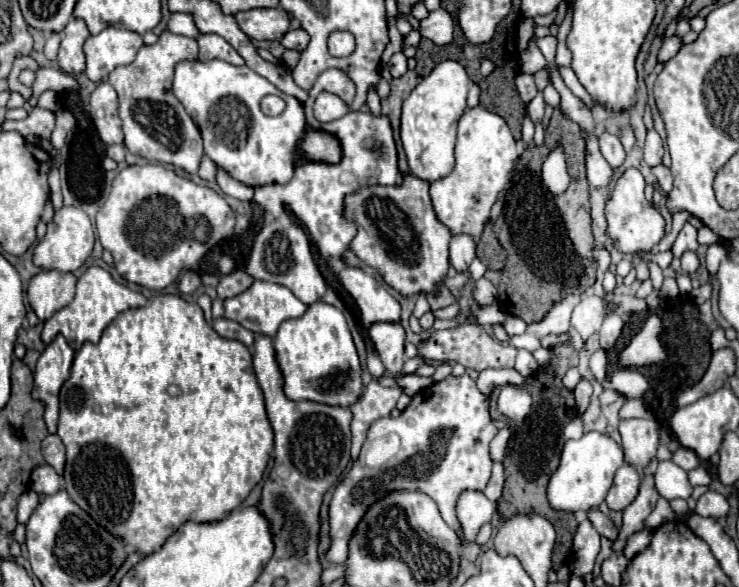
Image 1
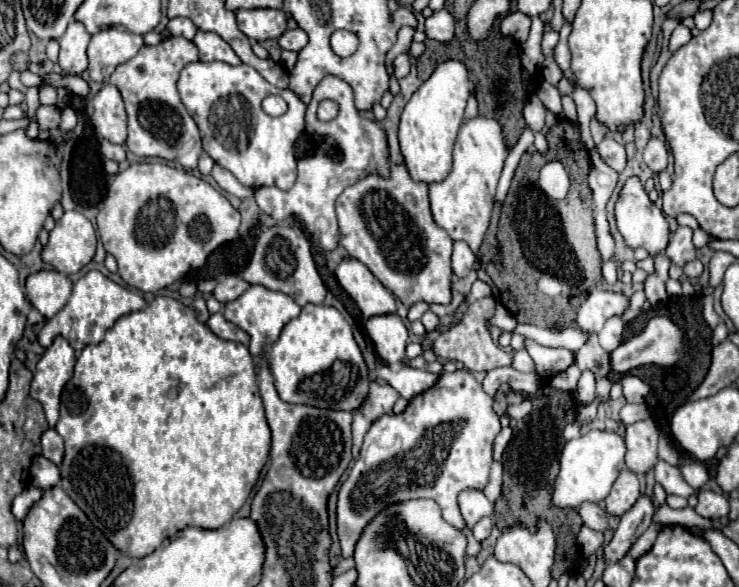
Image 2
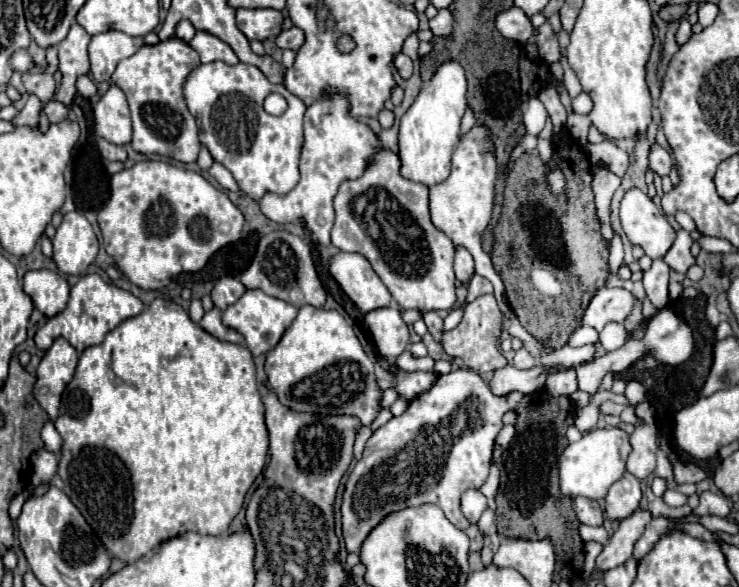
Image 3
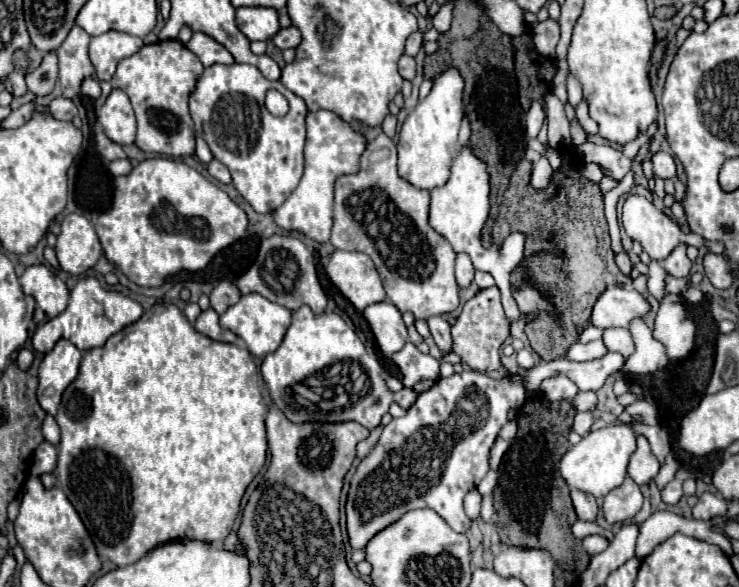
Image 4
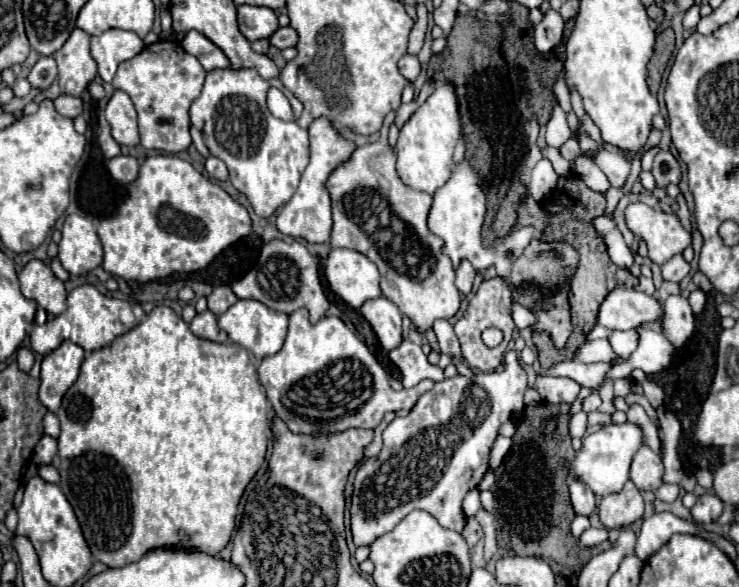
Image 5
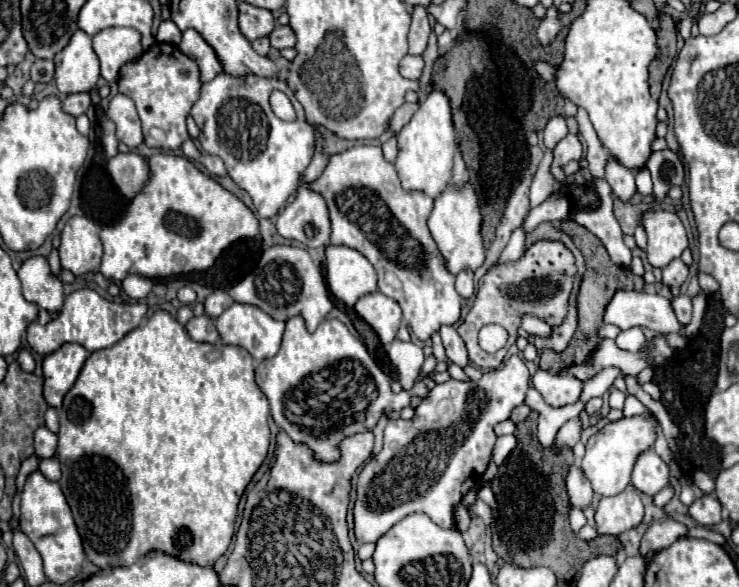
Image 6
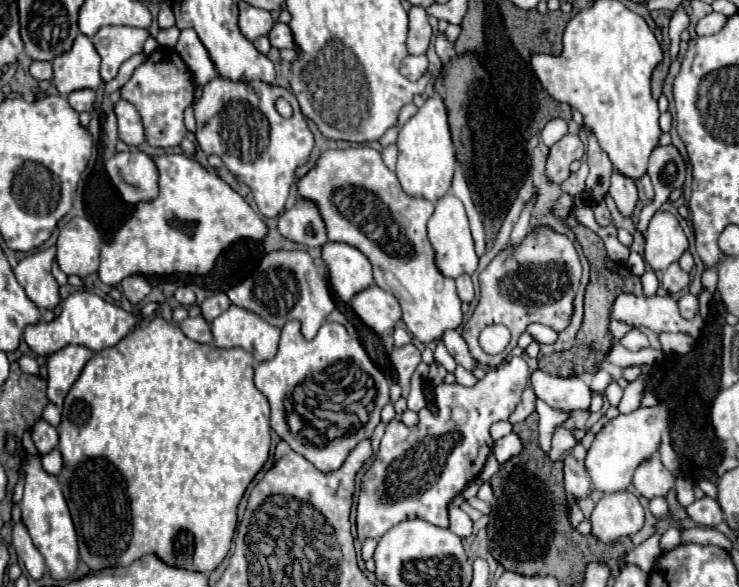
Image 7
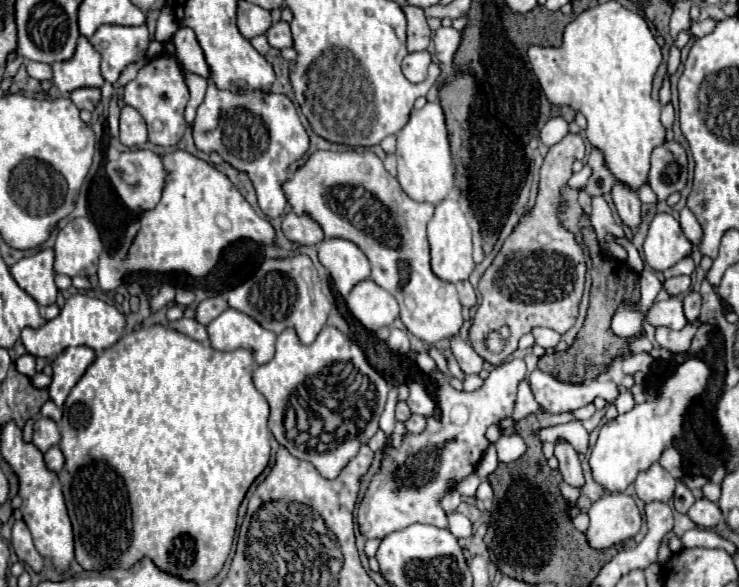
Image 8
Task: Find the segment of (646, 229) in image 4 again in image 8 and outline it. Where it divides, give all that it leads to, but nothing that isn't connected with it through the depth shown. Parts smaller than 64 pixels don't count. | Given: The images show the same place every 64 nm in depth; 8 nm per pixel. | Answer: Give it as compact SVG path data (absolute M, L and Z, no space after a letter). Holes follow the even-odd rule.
M656 214L652 218L644 242L644 256L656 272L668 270L684 256L688 256L690 250L692 244L684 236L680 222L672 214Z

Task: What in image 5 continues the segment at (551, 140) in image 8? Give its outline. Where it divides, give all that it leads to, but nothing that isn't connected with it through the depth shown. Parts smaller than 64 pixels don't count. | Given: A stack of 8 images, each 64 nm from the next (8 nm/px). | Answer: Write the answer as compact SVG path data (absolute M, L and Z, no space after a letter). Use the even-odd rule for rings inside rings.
M554 104L552 116L546 124L546 144L560 148L570 136L572 136L572 132L570 132L568 122L566 122L566 112L558 104Z

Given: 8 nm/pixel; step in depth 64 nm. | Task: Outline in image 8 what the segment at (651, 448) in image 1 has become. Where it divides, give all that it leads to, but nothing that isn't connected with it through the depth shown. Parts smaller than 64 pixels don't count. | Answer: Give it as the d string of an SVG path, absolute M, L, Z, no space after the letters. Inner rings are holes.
M654 462L648 470L636 476L634 486L638 498L642 498L644 502L652 502L652 500L668 502L674 496L676 480L658 462Z

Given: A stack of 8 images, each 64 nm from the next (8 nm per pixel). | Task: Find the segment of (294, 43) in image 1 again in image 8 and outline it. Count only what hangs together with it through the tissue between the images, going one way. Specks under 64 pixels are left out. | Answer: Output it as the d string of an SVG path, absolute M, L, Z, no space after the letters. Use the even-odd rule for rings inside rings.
M276 22L270 26L270 30L266 32L266 38L270 42L272 48L292 48L292 34L290 34L290 24L286 22Z

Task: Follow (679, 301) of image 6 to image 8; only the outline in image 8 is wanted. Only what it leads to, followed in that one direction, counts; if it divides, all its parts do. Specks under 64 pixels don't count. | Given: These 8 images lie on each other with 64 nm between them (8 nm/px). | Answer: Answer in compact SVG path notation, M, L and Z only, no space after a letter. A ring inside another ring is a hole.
M690 292L690 294L682 300L682 306L684 306L684 316L686 316L686 318L698 318L700 306L702 306L700 294L698 294L698 292Z

